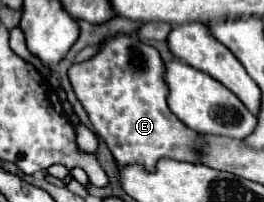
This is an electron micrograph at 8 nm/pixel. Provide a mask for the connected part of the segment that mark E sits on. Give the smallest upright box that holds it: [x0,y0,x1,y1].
[69,36,201,170]

